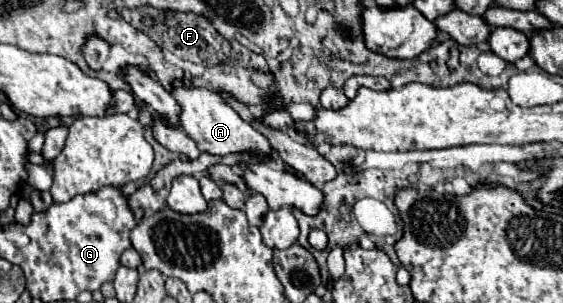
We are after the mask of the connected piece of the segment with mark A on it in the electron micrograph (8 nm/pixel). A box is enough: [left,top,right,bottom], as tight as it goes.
[172,79,270,155]

